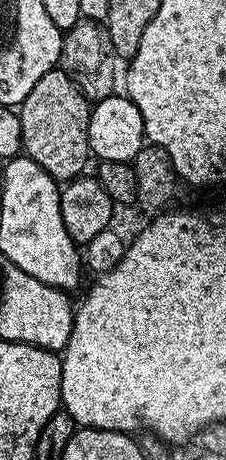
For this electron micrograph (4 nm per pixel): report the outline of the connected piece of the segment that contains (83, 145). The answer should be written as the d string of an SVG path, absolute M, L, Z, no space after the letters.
M55 67L31 87L31 95L19 106L23 123L24 156L35 159L47 175L59 183L76 181L86 172L85 164L91 161L89 147L89 110L91 102L61 67Z

